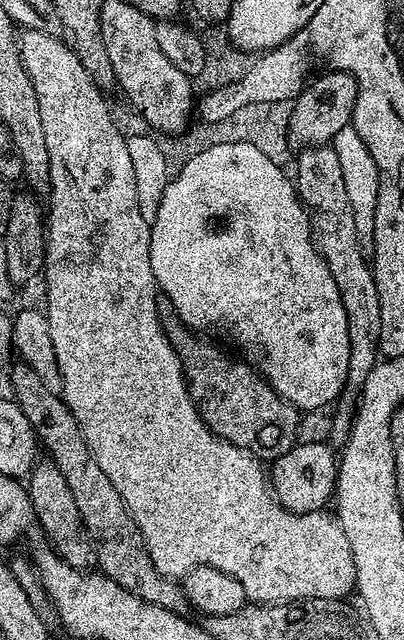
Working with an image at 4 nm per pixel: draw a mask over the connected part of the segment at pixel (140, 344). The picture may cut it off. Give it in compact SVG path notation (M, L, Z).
M33 28L21 31L18 36L18 43L20 46L20 61L22 66L26 70L26 74L30 74L30 82L34 86L34 90L38 94L38 110L42 114L42 130L46 133L46 150L50 154L50 193L52 192L52 205L47 205L46 208L46 247L44 249L44 266L42 269L42 281L48 287L48 308L46 307L46 315L48 321L50 322L50 342L54 342L54 352L56 354L56 361L60 366L63 378L63 391L62 395L64 398L64 403L67 404L68 408L74 414L74 418L78 422L78 426L82 430L82 434L86 438L86 442L90 446L90 450L94 454L94 458L98 462L98 466L102 466L102 471L105 472L106 478L110 478L110 482L114 482L114 490L118 490L118 494L122 498L122 502L128 508L128 512L134 518L134 522L138 526L138 530L142 534L144 539L144 545L146 550L150 554L150 558L154 562L154 566L166 577L169 578L182 578L185 576L189 570L194 566L199 564L205 564L206 566L214 566L218 570L222 570L226 574L230 574L234 578L238 578L238 582L242 582L244 587L245 597L249 601L258 604L287 604L294 600L313 600L314 598L326 598L327 600L339 600L341 598L347 597L347 592L350 593L356 587L356 567L354 566L354 554L350 550L350 542L346 542L346 534L342 530L340 521L333 518L331 515L327 516L327 511L321 510L318 512L306 512L303 514L297 514L294 512L287 512L283 506L277 502L276 497L270 487L269 477L266 475L266 468L261 461L257 460L251 452L246 452L244 449L234 446L230 441L224 440L220 436L213 434L204 425L204 419L198 414L198 410L194 406L194 402L190 398L188 393L188 384L184 381L184 371L180 365L180 359L178 354L174 354L174 350L170 346L170 342L166 338L166 334L162 330L160 325L160 319L158 318L158 310L156 309L156 298L158 295L158 289L156 286L156 279L154 278L154 270L150 270L150 234L152 229L150 227L150 222L146 218L142 218L142 214L138 210L138 198L136 197L136 183L134 182L134 166L130 162L130 150L128 149L128 142L125 133L120 133L120 128L118 125L112 121L112 112L108 109L108 104L104 101L105 93L100 87L92 81L92 76L87 72L82 66L82 62L74 54L74 50L69 46L63 39L59 40L59 35L53 34L51 32L39 32Z

